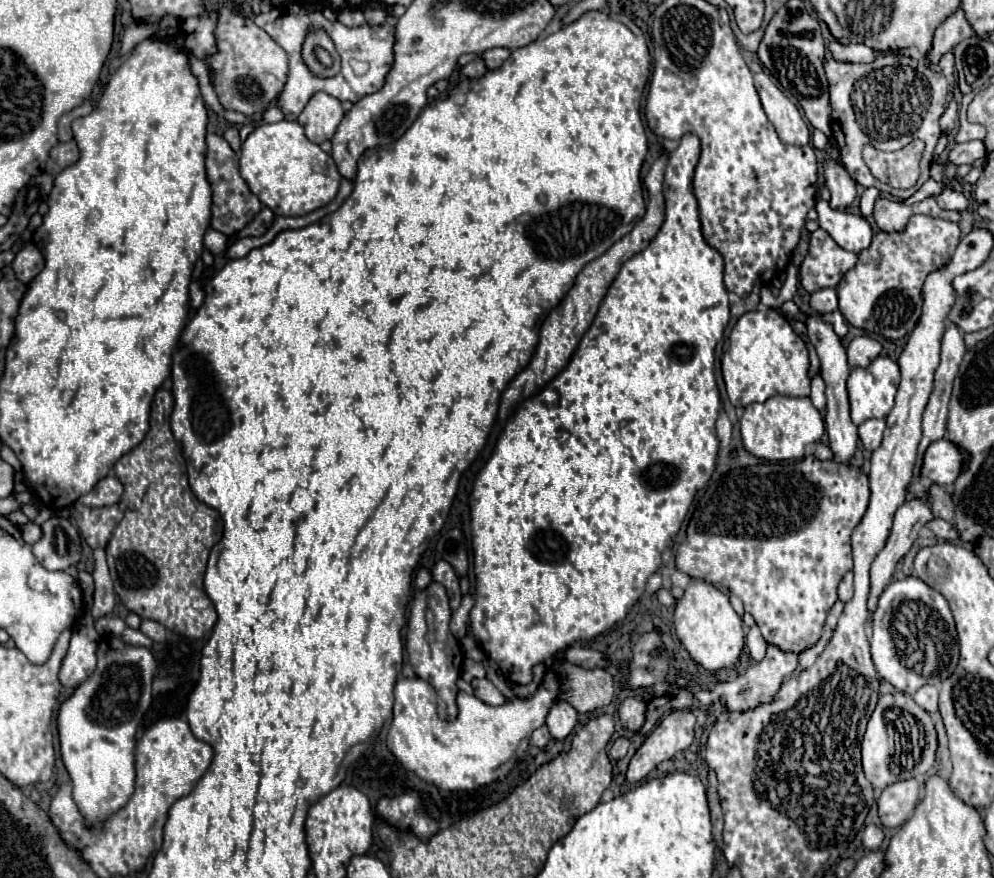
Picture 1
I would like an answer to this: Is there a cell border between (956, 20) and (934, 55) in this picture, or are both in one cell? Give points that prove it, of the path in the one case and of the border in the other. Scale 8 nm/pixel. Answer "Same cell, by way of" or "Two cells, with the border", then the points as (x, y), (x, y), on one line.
Same cell, by way of (938, 49)

